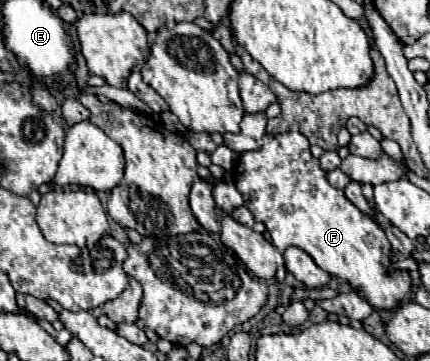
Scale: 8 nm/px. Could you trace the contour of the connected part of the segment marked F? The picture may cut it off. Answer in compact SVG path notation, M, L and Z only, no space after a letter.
M275 133L265 135L263 145L257 151L247 151L239 157L239 163L233 173L235 187L245 199L245 207L253 213L255 221L261 221L269 235L271 243L285 251L287 247L299 247L313 257L313 261L325 269L327 273L351 283L357 287L357 293L369 301L371 307L377 309L395 309L411 291L411 275L407 271L391 273L387 267L391 259L391 245L383 233L383 229L365 213L361 213L341 189L335 189L327 183L327 173L319 167L319 159L315 159L309 151L309 141L303 133Z

